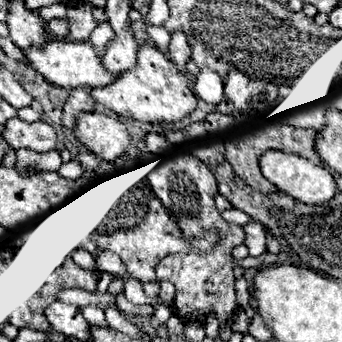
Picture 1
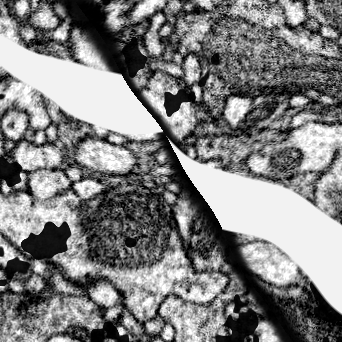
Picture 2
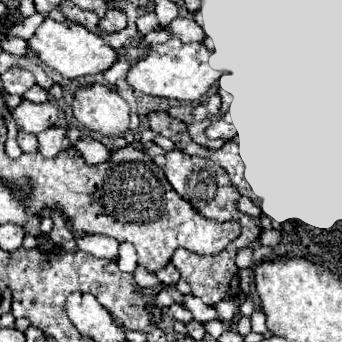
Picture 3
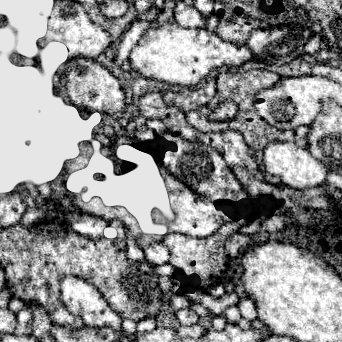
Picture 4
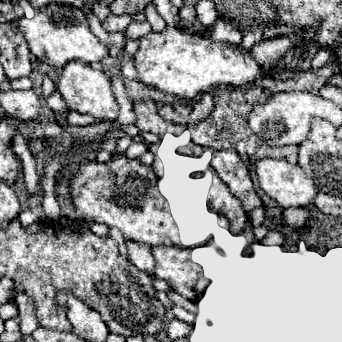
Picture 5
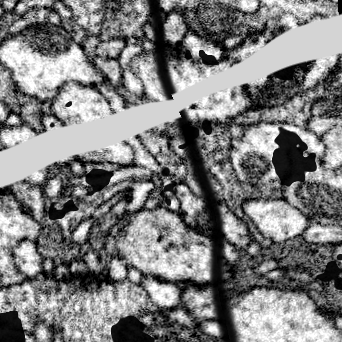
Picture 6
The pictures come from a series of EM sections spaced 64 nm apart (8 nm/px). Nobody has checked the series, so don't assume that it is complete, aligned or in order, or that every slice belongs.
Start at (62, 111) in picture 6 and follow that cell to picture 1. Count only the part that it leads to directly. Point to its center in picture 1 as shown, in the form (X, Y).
(106, 137)

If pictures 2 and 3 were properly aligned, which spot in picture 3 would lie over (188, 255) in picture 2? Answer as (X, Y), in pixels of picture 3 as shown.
(190, 212)

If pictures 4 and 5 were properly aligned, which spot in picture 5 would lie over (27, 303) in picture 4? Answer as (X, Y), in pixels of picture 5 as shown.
(16, 309)

